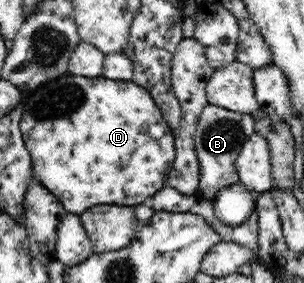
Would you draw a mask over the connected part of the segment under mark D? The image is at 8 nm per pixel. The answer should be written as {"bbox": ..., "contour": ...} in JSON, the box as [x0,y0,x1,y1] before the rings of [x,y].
{"bbox":[20,73,175,216],"contour":[[[67,73],[27,95],[21,109],[20,131],[31,154],[33,175],[69,214],[80,216],[93,206],[144,204],[166,185],[175,159],[175,134],[162,120],[161,110],[152,96],[137,83]]]}

